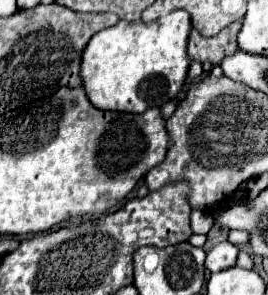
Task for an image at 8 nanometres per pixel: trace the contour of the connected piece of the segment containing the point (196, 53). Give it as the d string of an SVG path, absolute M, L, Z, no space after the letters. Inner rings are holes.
M235 22L227 26L217 36L205 38L197 30L191 30L189 36L189 58L195 62L211 62L219 64L227 54L233 54L237 50L237 34L241 30L241 22Z

